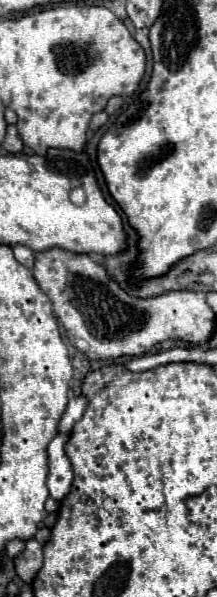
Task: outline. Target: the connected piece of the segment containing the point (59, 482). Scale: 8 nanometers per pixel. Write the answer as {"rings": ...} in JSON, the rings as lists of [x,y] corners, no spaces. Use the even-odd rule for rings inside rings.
{"rings":[[[58,434],[50,444],[48,444],[48,456],[50,456],[50,472],[46,486],[50,490],[50,496],[60,502],[72,486],[72,466],[70,460],[64,454],[64,444],[68,440],[68,434]]]}

